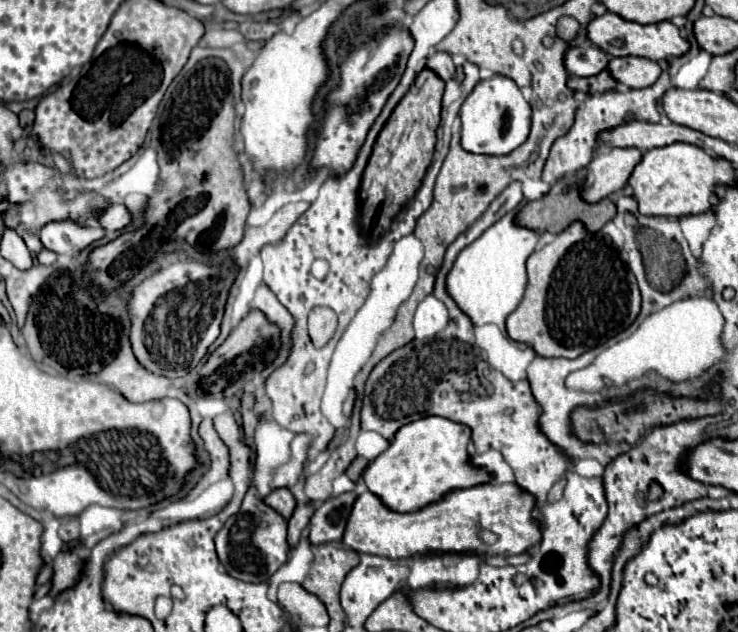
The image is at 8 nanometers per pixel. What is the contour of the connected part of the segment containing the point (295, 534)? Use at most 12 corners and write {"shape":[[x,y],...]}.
{"shape":[[313,502],[299,504],[289,520],[289,540],[297,546],[301,532],[309,524]]}

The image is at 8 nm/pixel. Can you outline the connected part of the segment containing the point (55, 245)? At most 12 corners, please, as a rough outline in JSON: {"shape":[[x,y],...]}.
{"shape":[[47,222],[41,244],[57,254],[77,254],[81,240],[79,222]]}

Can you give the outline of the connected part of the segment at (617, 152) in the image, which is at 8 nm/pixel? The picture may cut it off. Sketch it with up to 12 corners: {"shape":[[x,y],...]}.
{"shape":[[598,147],[579,190],[595,204],[619,192],[637,148]]}

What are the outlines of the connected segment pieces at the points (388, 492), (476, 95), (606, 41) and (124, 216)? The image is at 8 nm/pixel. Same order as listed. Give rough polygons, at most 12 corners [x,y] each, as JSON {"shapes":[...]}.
{"shapes":[[[409,422],[363,470],[395,512],[489,476],[469,464],[467,426]],[[501,74],[461,106],[461,146],[509,154],[527,140],[531,108]],[[595,16],[589,40],[609,56],[665,60],[689,50],[671,22]],[[109,204],[97,220],[105,230],[131,222],[123,204]]]}

